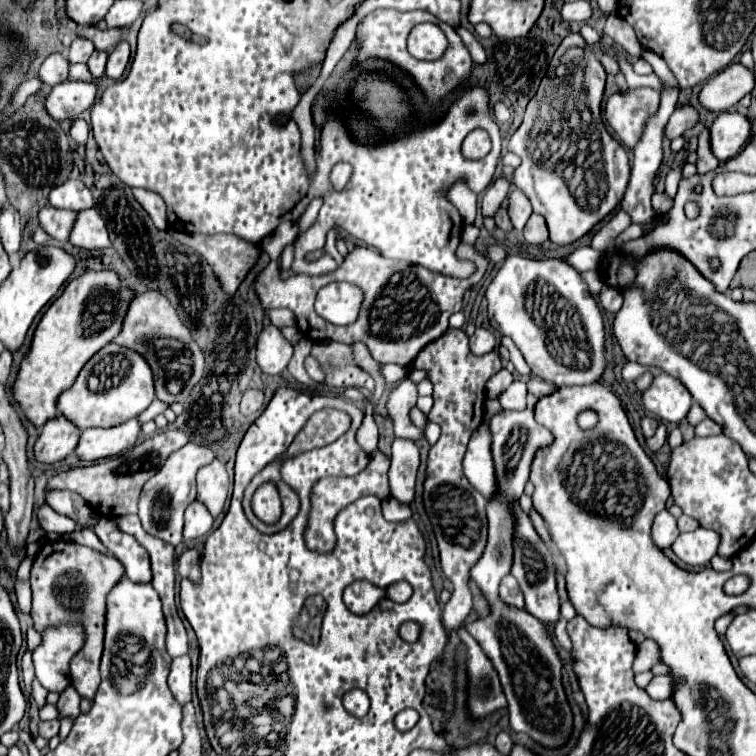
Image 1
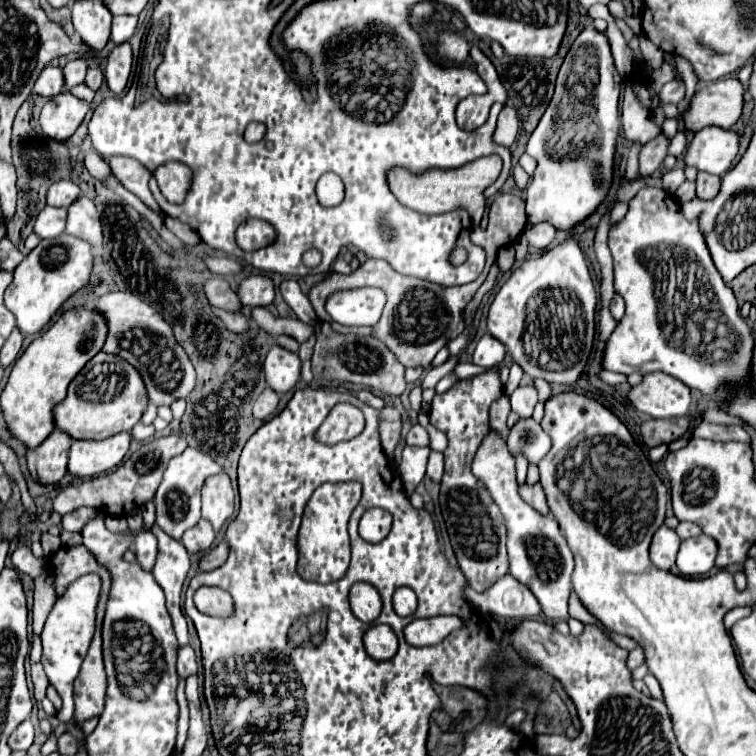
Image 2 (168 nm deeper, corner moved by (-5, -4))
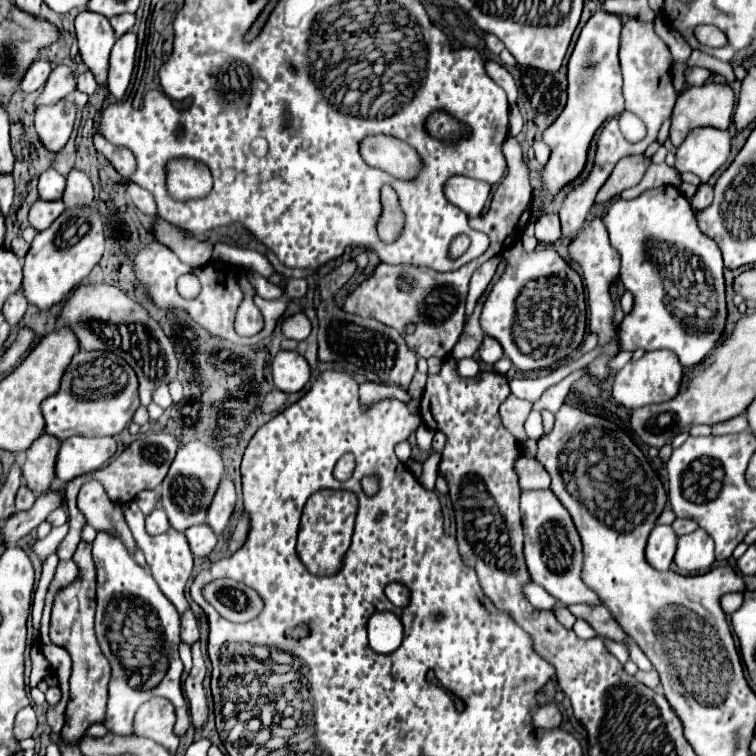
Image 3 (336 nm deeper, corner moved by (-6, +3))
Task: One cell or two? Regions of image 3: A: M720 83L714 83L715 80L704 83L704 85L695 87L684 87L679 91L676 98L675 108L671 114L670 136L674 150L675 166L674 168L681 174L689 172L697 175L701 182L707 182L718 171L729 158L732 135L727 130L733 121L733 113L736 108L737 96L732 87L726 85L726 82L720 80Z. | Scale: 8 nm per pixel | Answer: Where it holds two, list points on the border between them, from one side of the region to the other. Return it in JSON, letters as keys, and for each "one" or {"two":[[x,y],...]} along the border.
{"A":{"two":[[726,130],[709,125],[694,128],[676,149]]}}

